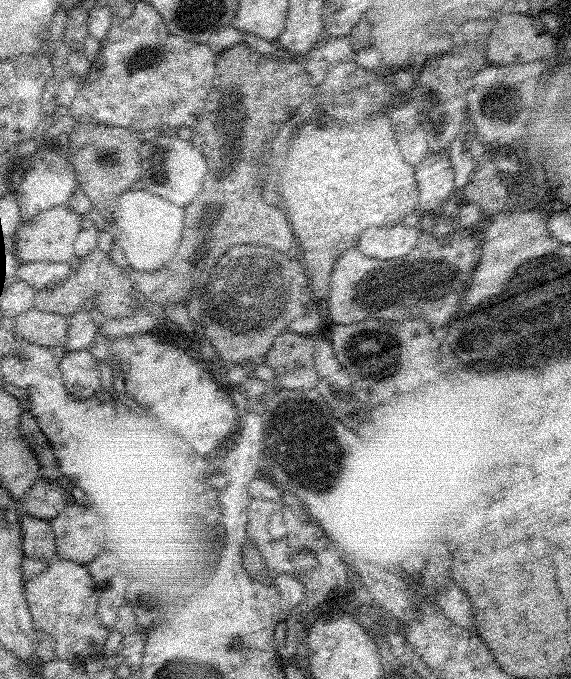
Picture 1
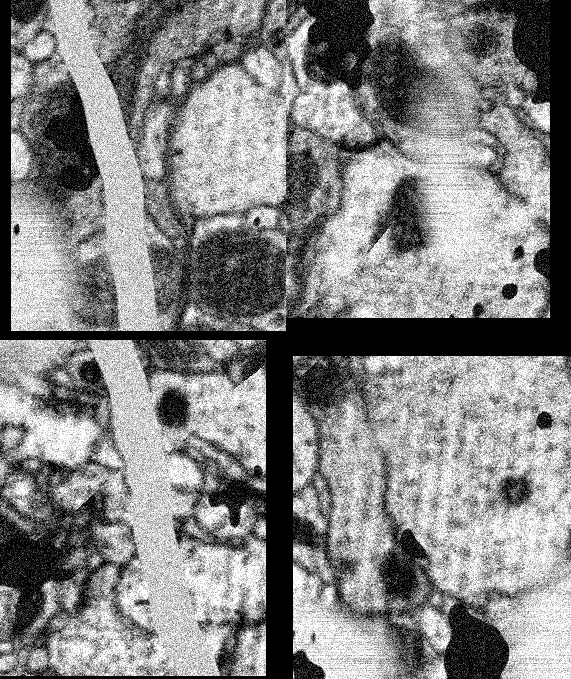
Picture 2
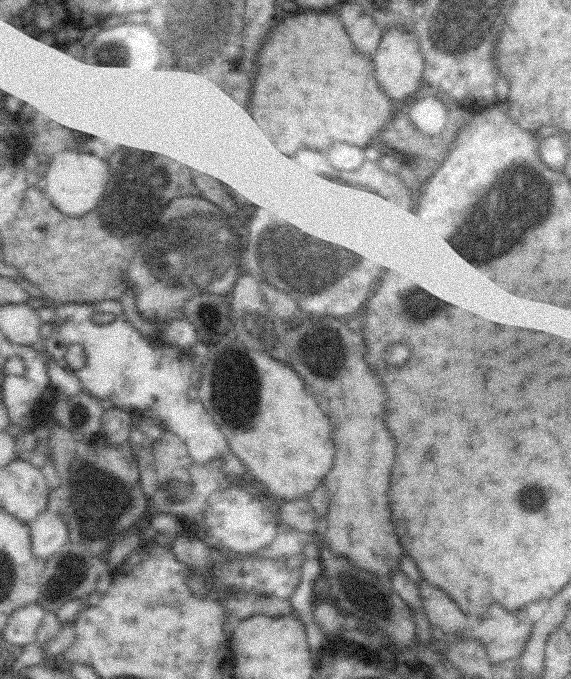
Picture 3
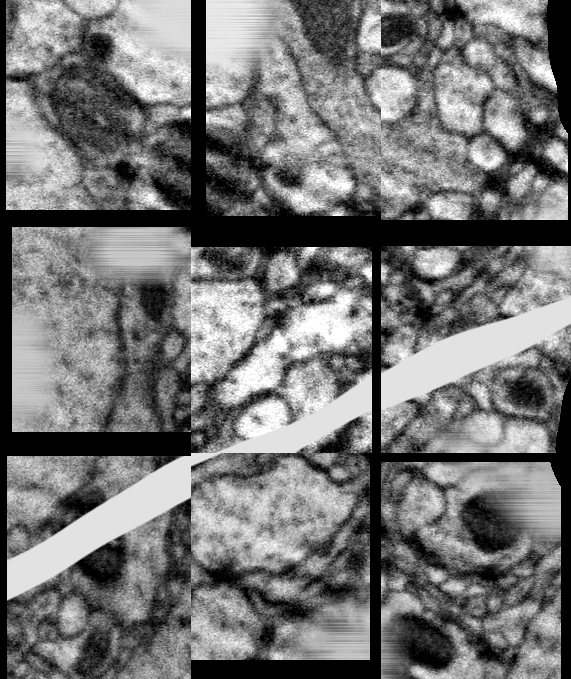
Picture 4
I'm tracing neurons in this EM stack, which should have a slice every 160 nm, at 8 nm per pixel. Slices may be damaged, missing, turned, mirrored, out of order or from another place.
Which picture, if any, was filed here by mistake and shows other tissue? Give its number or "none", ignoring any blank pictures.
none

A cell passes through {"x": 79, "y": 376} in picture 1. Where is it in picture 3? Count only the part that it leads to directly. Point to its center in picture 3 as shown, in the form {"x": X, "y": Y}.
{"x": 20, "y": 322}

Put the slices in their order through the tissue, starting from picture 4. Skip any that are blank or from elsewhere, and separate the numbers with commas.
4, 2, 3, 1

